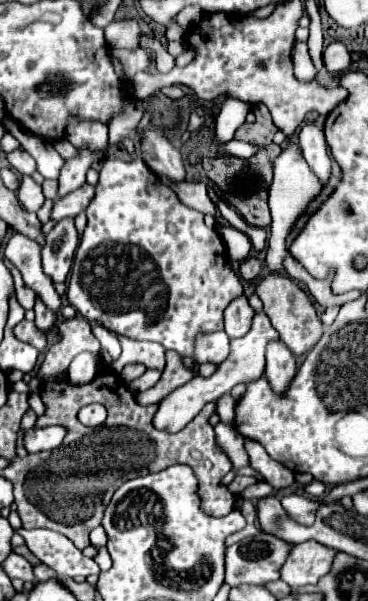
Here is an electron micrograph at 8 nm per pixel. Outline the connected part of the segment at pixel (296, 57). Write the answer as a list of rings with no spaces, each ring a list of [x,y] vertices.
[[[296,43],[292,51],[292,61],[294,61],[294,75],[298,81],[312,81],[316,77],[316,69],[312,65],[312,59],[308,55],[306,43]]]

